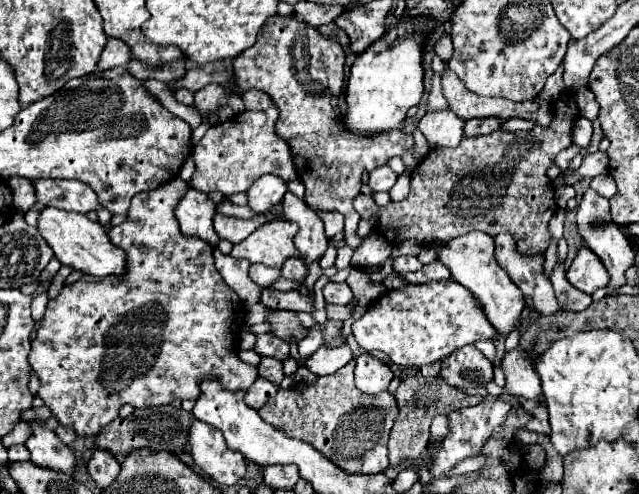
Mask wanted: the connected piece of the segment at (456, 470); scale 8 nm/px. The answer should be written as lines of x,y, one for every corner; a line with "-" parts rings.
479,454
475,457
469,457
458,463
454,468
448,472
449,477
458,476
481,469
486,462
485,456

